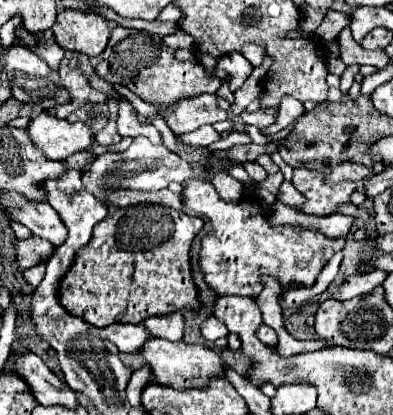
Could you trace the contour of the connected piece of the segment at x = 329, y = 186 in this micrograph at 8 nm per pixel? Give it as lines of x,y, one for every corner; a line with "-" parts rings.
296,169
292,177
294,187
308,199
306,205
296,207
310,215
330,215
338,205
348,203
350,193
356,189
354,183
324,183
324,175
310,169

